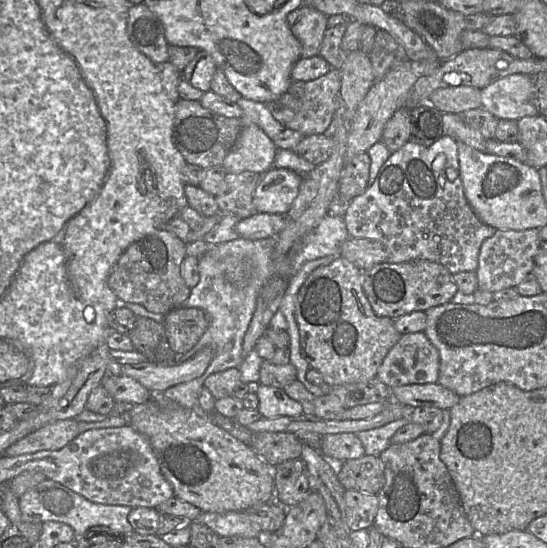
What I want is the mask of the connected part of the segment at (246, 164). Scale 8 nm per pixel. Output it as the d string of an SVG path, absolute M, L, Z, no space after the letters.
M243 121L237 142L226 155L222 167L227 173L251 171L264 174L273 167L277 150L260 127Z

